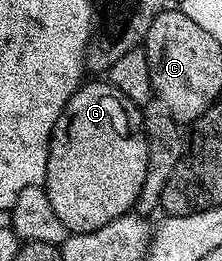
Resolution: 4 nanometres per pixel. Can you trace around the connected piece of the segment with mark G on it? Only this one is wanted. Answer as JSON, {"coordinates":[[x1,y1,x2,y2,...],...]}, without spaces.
{"coordinates":[[85,81,74,92,54,128,48,145,46,176,42,183,44,191,50,196,50,205,69,234,94,232,94,228,102,228,110,224,110,220,118,220,118,216,129,213,140,199,148,171,148,141,141,107,124,101,107,81,92,81,96,82]]}

